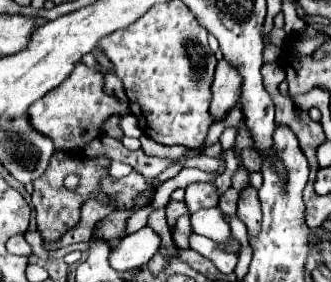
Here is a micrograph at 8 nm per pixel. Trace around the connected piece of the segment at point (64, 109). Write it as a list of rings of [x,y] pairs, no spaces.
[[[79,61],[75,63],[73,73],[61,83],[61,87],[53,89],[27,109],[27,119],[37,133],[43,133],[53,141],[55,151],[73,151],[83,149],[93,139],[97,139],[101,135],[103,123],[111,115],[127,113],[128,110],[127,102],[121,102],[117,97],[105,93],[103,69],[99,65],[87,67],[85,63]]]

